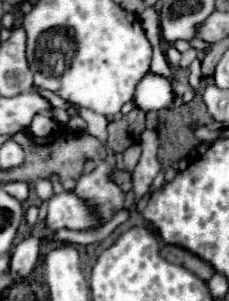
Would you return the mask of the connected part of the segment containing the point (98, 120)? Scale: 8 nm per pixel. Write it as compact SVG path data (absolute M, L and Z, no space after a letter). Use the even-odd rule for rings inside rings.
M79 107L77 113L87 121L87 131L91 135L95 135L97 139L105 141L105 137L107 137L107 131L105 131L107 129L107 119L103 115L91 111L91 109L85 109L85 107Z

